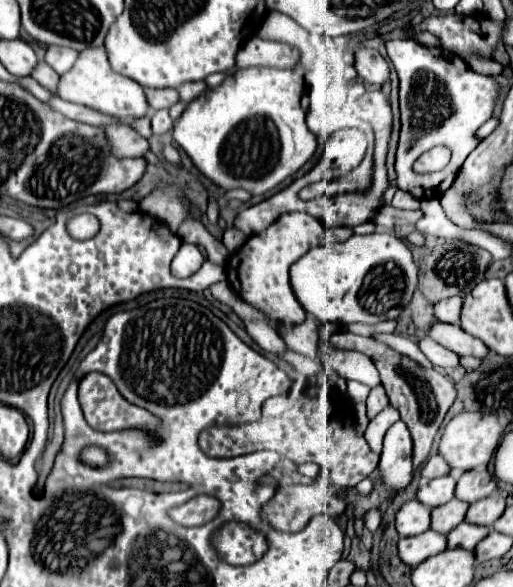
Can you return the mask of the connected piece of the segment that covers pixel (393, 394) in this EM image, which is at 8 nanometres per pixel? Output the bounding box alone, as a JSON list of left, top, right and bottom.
[332,331,456,467]

